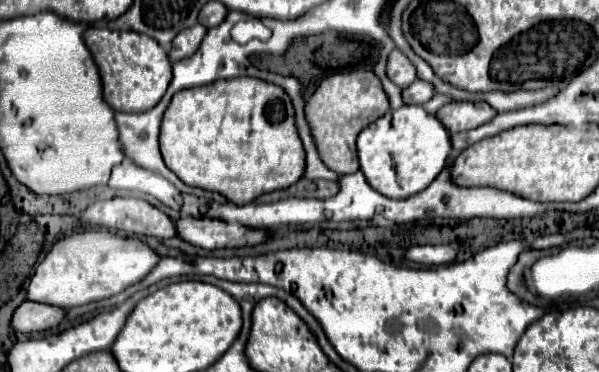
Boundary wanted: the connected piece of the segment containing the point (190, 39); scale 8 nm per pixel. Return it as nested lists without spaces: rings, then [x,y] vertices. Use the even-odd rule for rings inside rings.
[[[195,24],[195,26],[179,32],[173,40],[171,50],[169,50],[169,60],[177,62],[177,60],[183,60],[183,58],[195,54],[195,50],[199,48],[205,34],[207,34],[207,28],[201,26],[201,24]]]

